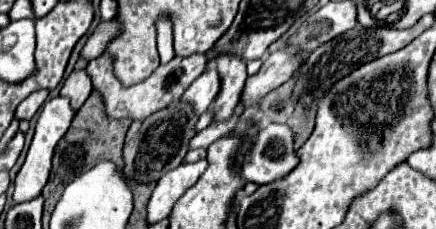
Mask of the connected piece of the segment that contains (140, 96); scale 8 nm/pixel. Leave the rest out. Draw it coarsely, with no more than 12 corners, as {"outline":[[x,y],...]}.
{"outline":[[108,53],[86,69],[116,119],[144,119],[178,101],[208,55],[174,57],[124,87]]}

